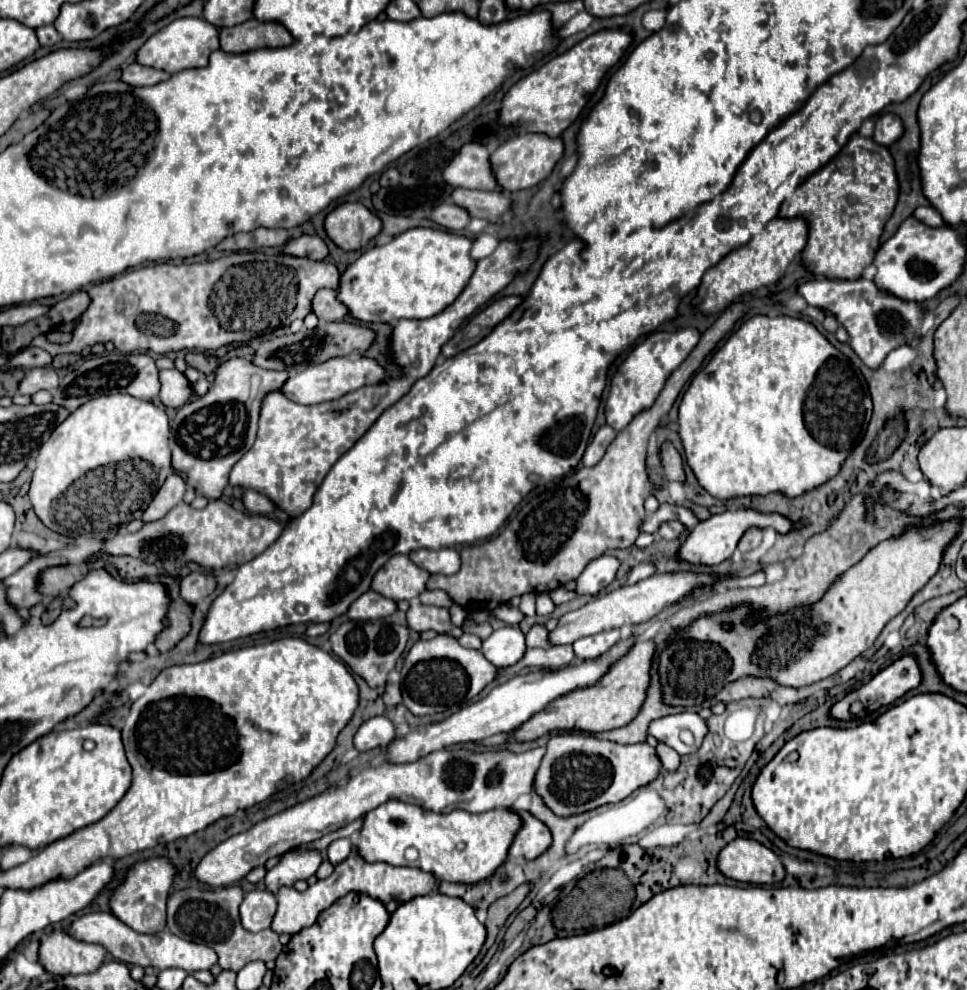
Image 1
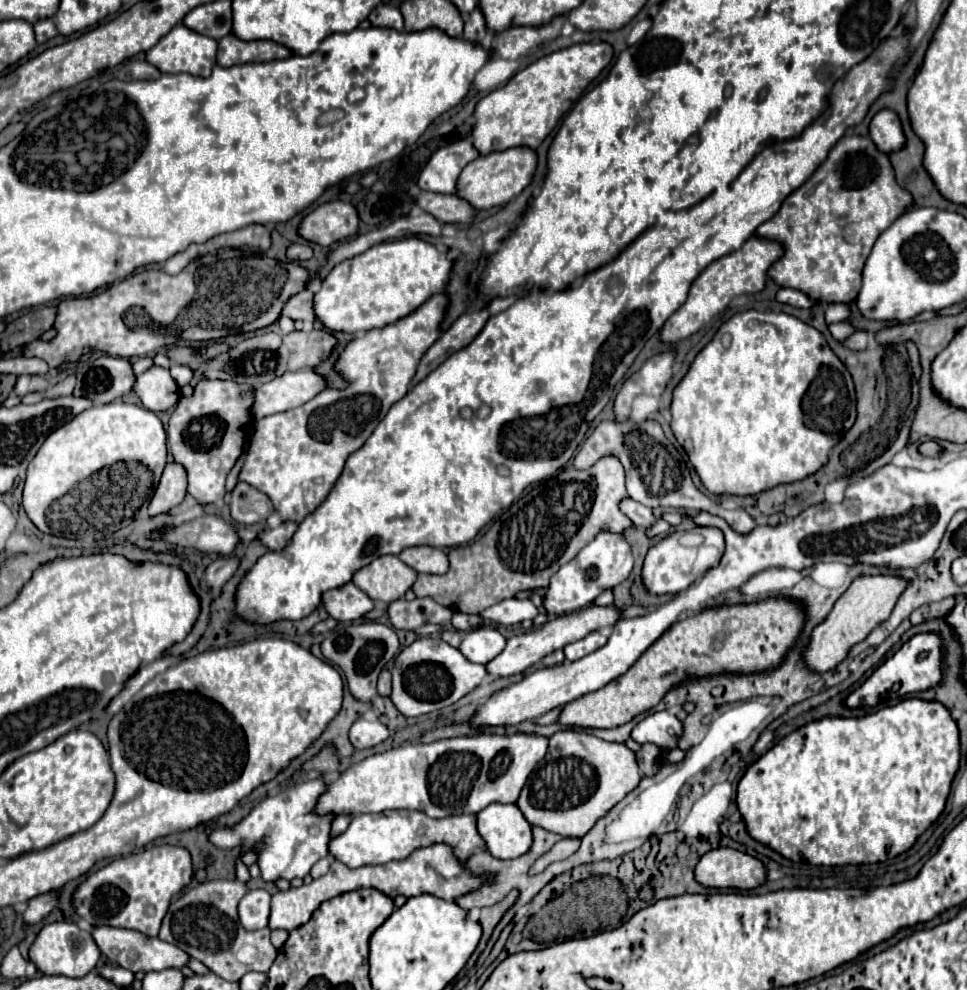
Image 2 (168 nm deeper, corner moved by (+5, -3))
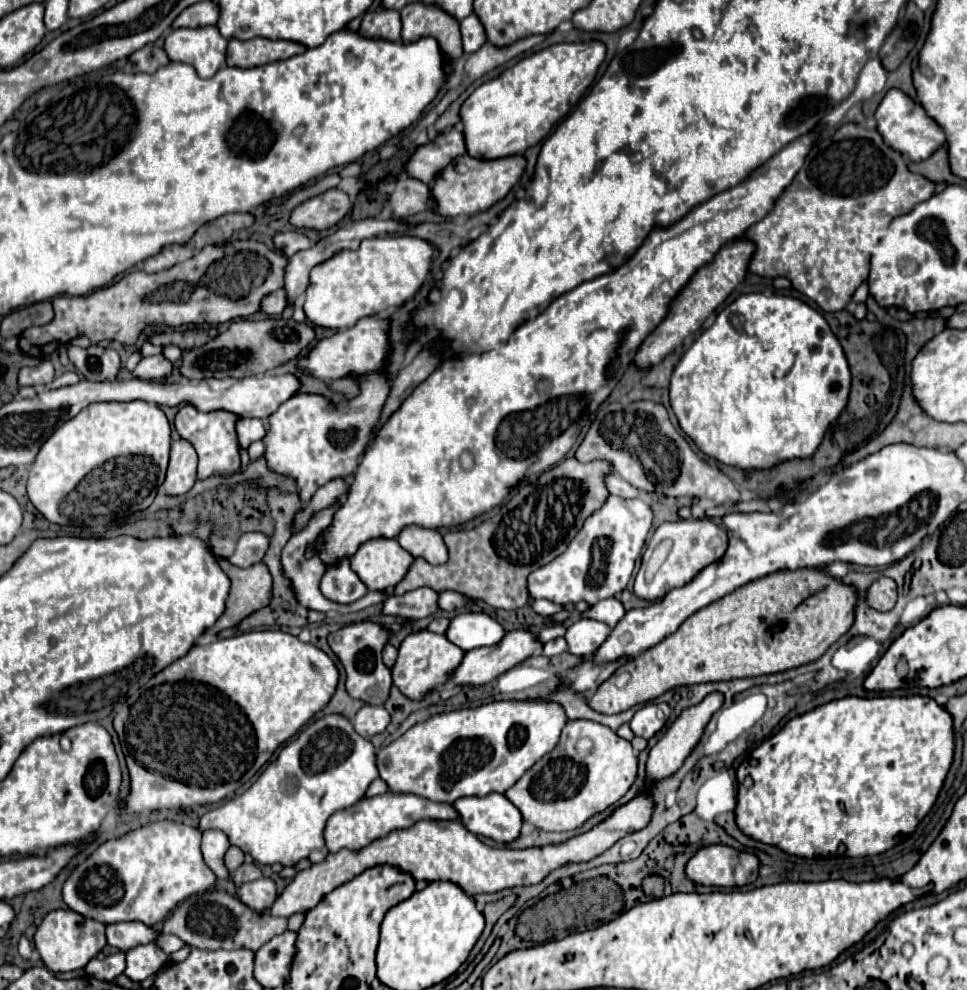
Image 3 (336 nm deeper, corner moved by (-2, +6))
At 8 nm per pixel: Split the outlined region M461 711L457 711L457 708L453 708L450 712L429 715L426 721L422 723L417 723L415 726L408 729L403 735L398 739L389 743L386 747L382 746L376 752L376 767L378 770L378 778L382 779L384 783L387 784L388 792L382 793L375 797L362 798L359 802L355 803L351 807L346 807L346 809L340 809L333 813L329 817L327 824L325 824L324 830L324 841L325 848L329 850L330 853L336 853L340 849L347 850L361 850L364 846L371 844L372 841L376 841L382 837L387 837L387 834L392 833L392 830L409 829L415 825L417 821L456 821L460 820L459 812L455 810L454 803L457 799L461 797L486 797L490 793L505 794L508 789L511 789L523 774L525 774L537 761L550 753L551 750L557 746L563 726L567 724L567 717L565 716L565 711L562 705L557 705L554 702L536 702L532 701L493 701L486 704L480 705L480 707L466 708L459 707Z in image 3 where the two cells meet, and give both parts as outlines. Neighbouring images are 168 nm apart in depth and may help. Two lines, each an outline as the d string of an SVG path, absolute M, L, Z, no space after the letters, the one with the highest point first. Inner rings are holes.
M493 701L486 704L480 705L480 707L466 708L459 707L461 711L457 711L457 708L453 708L450 712L429 715L426 721L422 723L417 723L415 726L408 729L403 735L398 739L389 743L386 747L382 746L376 752L376 767L378 770L378 778L382 779L384 783L387 784L388 792L391 793L409 793L417 795L419 797L424 797L430 801L435 801L439 803L449 803L454 804L457 799L461 797L486 797L490 793L505 794L508 789L511 789L523 774L525 774L537 761L550 753L551 750L557 746L563 726L567 724L567 717L565 716L565 711L562 705L557 705L554 702L536 702L532 701Z
M385 792L375 797L362 798L355 805L340 809L329 817L324 830L325 848L330 853L340 849L361 850L372 841L387 837L392 830L409 829L415 822L423 820L456 821L460 818L454 804L430 801L409 793Z

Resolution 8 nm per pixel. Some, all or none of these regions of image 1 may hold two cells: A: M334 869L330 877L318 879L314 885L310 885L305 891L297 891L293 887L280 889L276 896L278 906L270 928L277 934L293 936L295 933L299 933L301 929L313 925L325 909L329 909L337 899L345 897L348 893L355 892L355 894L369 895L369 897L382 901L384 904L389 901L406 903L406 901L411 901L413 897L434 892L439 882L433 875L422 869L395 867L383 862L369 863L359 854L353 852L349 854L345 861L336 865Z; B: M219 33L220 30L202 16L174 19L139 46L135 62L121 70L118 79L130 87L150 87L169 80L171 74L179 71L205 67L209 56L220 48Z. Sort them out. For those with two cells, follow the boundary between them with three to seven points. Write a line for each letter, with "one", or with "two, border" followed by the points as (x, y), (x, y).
A: one
B: two, border (135, 62), (152, 68), (159, 68), (170, 74)

